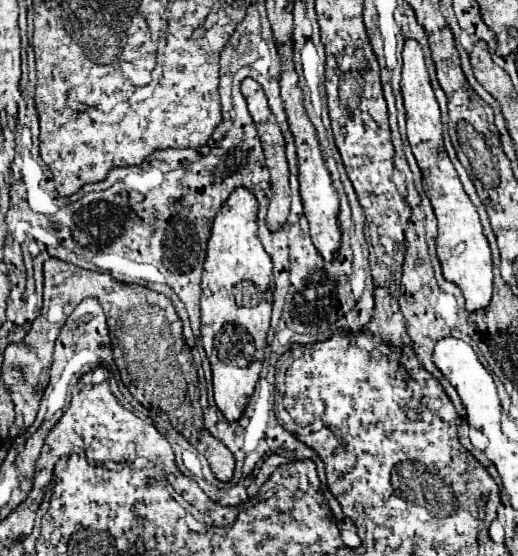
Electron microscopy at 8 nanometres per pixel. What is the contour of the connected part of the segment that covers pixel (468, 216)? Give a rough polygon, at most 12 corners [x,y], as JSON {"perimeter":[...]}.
{"perimeter":[[421,45],[403,47],[407,137],[439,221],[437,255],[467,311],[489,305],[493,261],[447,157]]}

